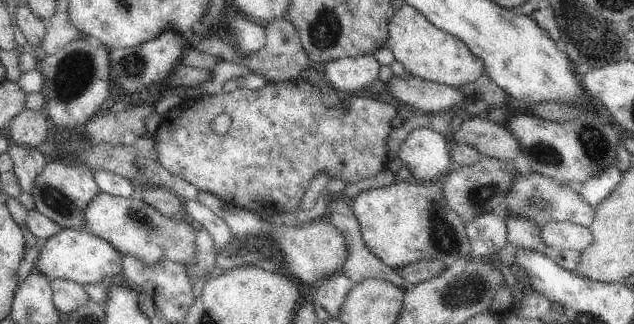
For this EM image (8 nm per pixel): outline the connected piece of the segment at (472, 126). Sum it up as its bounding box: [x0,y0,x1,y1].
[449,115,520,160]

